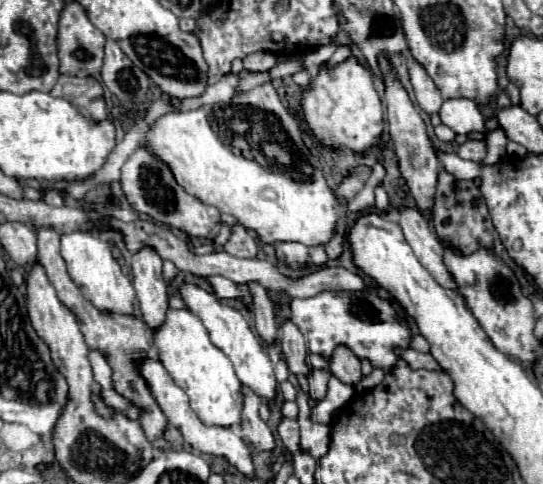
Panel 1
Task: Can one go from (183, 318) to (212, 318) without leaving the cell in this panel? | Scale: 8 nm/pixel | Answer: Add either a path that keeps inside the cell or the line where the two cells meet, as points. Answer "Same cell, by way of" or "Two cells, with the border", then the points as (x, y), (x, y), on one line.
Two cells, with the border (186, 308), (189, 308), (201, 319), (211, 338), (211, 343), (227, 355), (242, 385)

